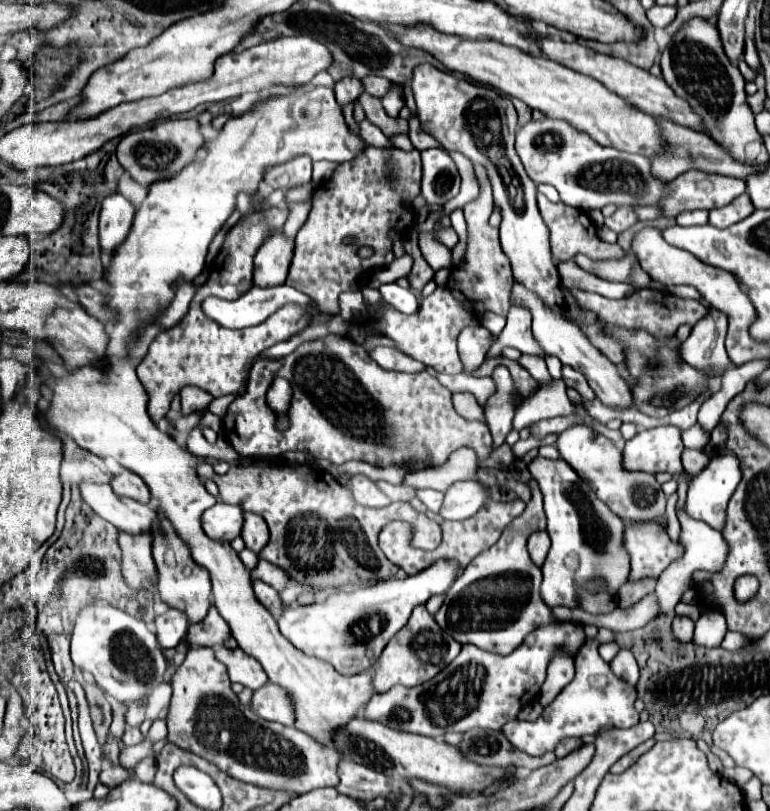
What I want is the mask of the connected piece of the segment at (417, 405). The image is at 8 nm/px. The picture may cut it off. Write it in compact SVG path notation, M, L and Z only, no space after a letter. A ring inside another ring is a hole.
M328 334L324 340L306 342L296 352L282 360L256 360L250 370L250 380L246 392L236 396L224 416L224 432L226 440L232 448L242 456L278 456L288 450L310 452L314 458L326 458L334 464L344 464L348 460L362 460L372 466L442 466L448 456L466 446L472 448L478 460L486 460L492 454L492 436L484 422L472 422L462 418L450 400L448 388L440 386L440 382L428 372L418 374L400 374L388 372L380 368L368 352L354 344L352 340L336 334ZM282 376L292 384L292 404L288 410L288 428L278 430L278 416L266 404L266 392L270 382Z

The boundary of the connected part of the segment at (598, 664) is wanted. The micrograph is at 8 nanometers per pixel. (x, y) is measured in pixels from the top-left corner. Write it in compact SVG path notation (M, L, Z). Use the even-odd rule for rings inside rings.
M588 640L578 650L574 660L576 660L574 680L568 686L564 686L564 690L552 700L552 704L544 708L542 716L536 722L512 720L502 728L504 736L512 742L514 748L524 750L530 756L540 756L548 750L554 750L554 746L564 736L580 738L586 734L598 734L604 726L632 728L638 724L638 712L634 708L636 688L612 674L610 666L598 654L598 642Z

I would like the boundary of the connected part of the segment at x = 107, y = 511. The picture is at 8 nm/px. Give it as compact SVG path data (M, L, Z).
M84 480L80 482L82 500L104 520L114 524L116 528L140 534L150 532L152 522L156 522L156 512L148 504L140 504L130 498L120 498L108 484L98 484Z

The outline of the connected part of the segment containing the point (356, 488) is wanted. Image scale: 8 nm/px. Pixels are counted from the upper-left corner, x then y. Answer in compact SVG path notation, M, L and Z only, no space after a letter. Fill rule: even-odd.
M352 476L350 478L350 490L352 490L352 496L358 504L362 506L368 506L368 508L382 508L382 506L388 506L390 500L388 496L384 496L376 484L372 480L368 480L366 476Z

